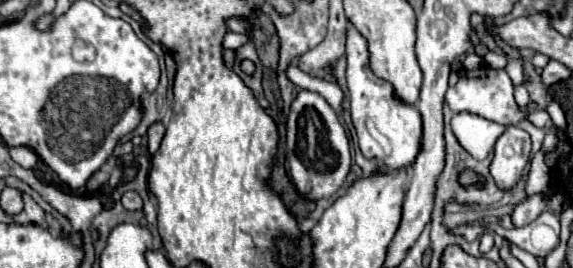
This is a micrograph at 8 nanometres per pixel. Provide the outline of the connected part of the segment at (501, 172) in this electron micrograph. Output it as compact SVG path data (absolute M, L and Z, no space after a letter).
M508 127L494 147L490 175L498 189L512 191L522 179L532 151L530 135L520 127Z

